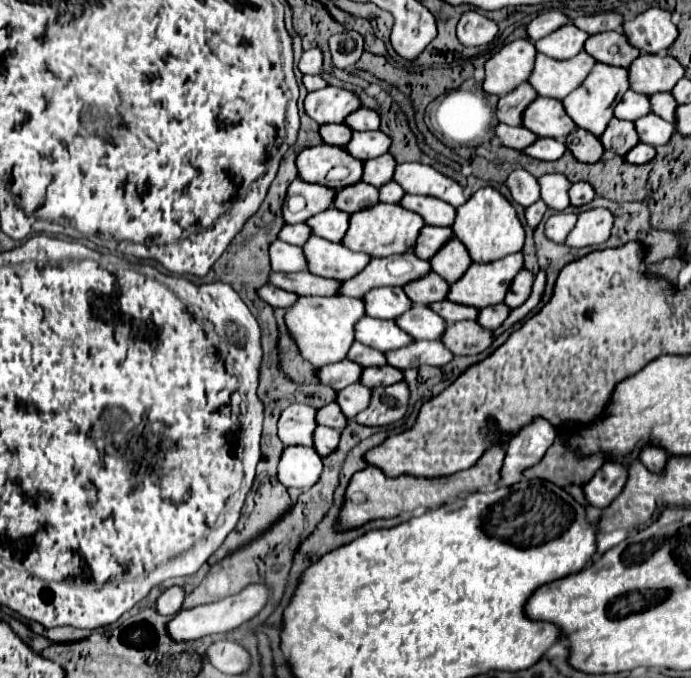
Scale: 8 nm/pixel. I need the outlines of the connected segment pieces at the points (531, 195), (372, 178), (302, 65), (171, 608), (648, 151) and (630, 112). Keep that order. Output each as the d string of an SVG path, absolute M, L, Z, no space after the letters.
M513 170L507 176L507 188L511 192L511 198L521 204L521 206L529 206L533 202L539 200L539 188L537 188L537 178L531 176L525 170Z
M391 154L373 158L373 160L365 160L361 182L367 182L367 184L373 184L375 188L379 188L381 184L387 184L389 180L393 180L393 168L395 166L397 166L397 162Z
M311 48L311 50L303 52L297 68L303 74L321 74L321 62L323 62L323 54L317 52L317 48Z
M171 586L171 588L163 590L161 596L155 602L157 614L161 614L161 616L175 616L179 612L179 608L181 608L183 598L185 598L185 592L179 586Z
M639 142L635 148L631 148L631 150L627 152L625 160L631 162L631 164L645 164L645 162L649 162L653 156L655 156L655 148L649 146L649 144Z
M627 90L623 100L615 108L615 118L619 118L619 120L633 122L645 114L649 114L649 98L645 94L637 94L633 90Z

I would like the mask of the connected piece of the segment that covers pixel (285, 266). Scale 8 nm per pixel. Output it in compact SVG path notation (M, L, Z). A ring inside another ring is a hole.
M273 240L273 244L269 244L269 258L271 258L271 270L275 272L305 270L305 258L301 256L299 246L291 246L281 240Z

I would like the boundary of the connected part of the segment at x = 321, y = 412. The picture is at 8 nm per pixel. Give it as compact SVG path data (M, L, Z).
M335 402L331 404L325 404L317 410L317 424L321 426L329 426L329 428L335 428L335 430L341 430L347 426L347 418L341 416L339 408Z

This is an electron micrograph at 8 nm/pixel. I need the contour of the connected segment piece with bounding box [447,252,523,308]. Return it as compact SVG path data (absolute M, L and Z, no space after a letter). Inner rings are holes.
M509 254L489 264L471 264L467 272L449 286L447 300L463 306L485 308L503 302L513 276L523 268L523 256Z

